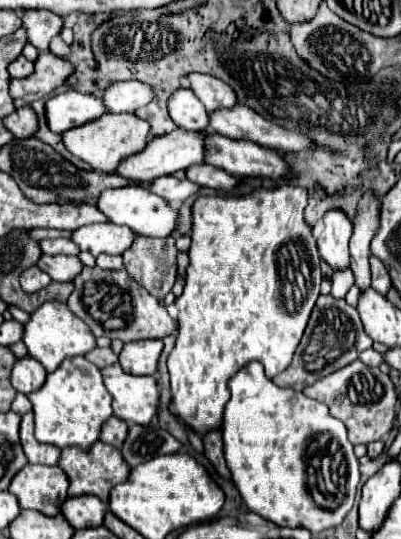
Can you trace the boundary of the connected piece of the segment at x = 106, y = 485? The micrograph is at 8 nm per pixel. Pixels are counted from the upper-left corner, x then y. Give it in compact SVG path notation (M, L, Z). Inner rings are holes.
M96 441L88 451L80 451L80 449L62 449L62 455L58 459L58 467L64 469L70 487L68 487L68 495L94 495L100 501L108 501L110 489L122 481L126 481L130 467L126 465L126 461L122 459L120 451L112 445L106 445L102 441Z

